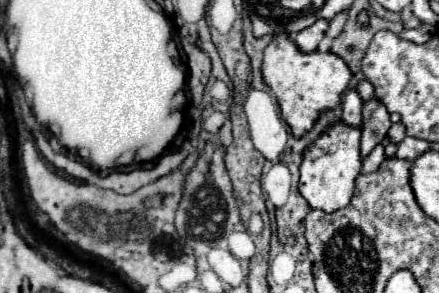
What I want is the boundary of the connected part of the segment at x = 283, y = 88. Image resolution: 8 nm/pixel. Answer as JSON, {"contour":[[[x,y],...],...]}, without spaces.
{"contour":[[[285,32],[277,34],[263,52],[263,80],[277,96],[281,116],[289,124],[291,134],[301,138],[309,132],[317,118],[341,104],[341,96],[349,86],[351,70],[333,52],[301,52]]]}

